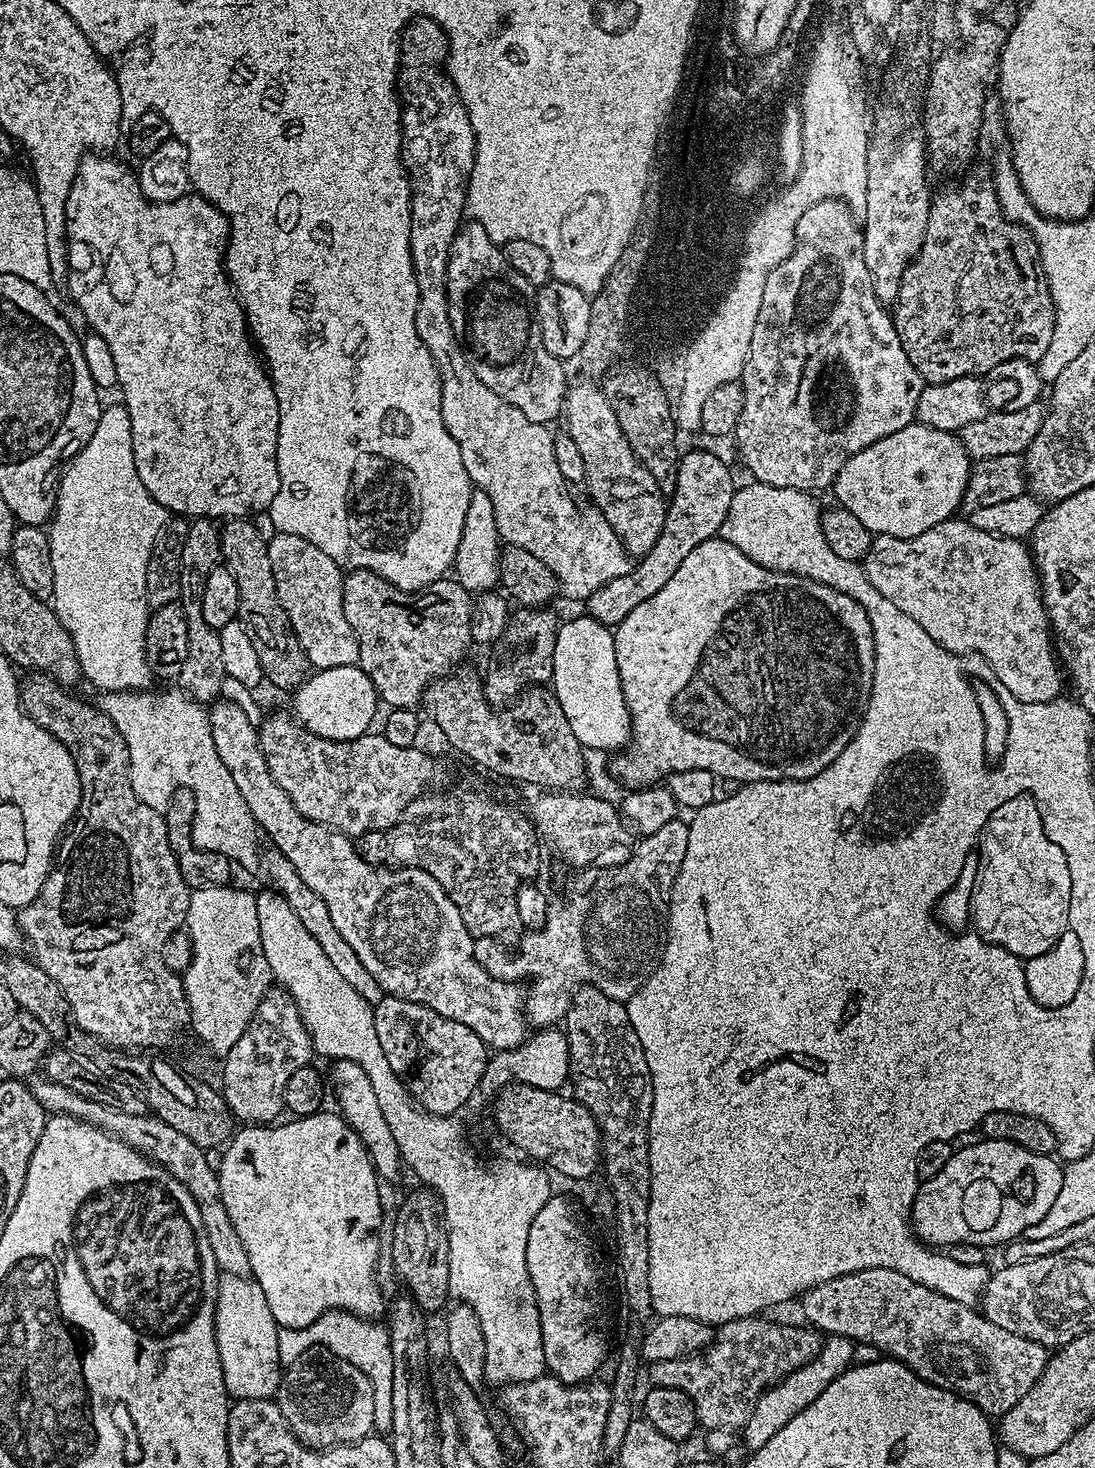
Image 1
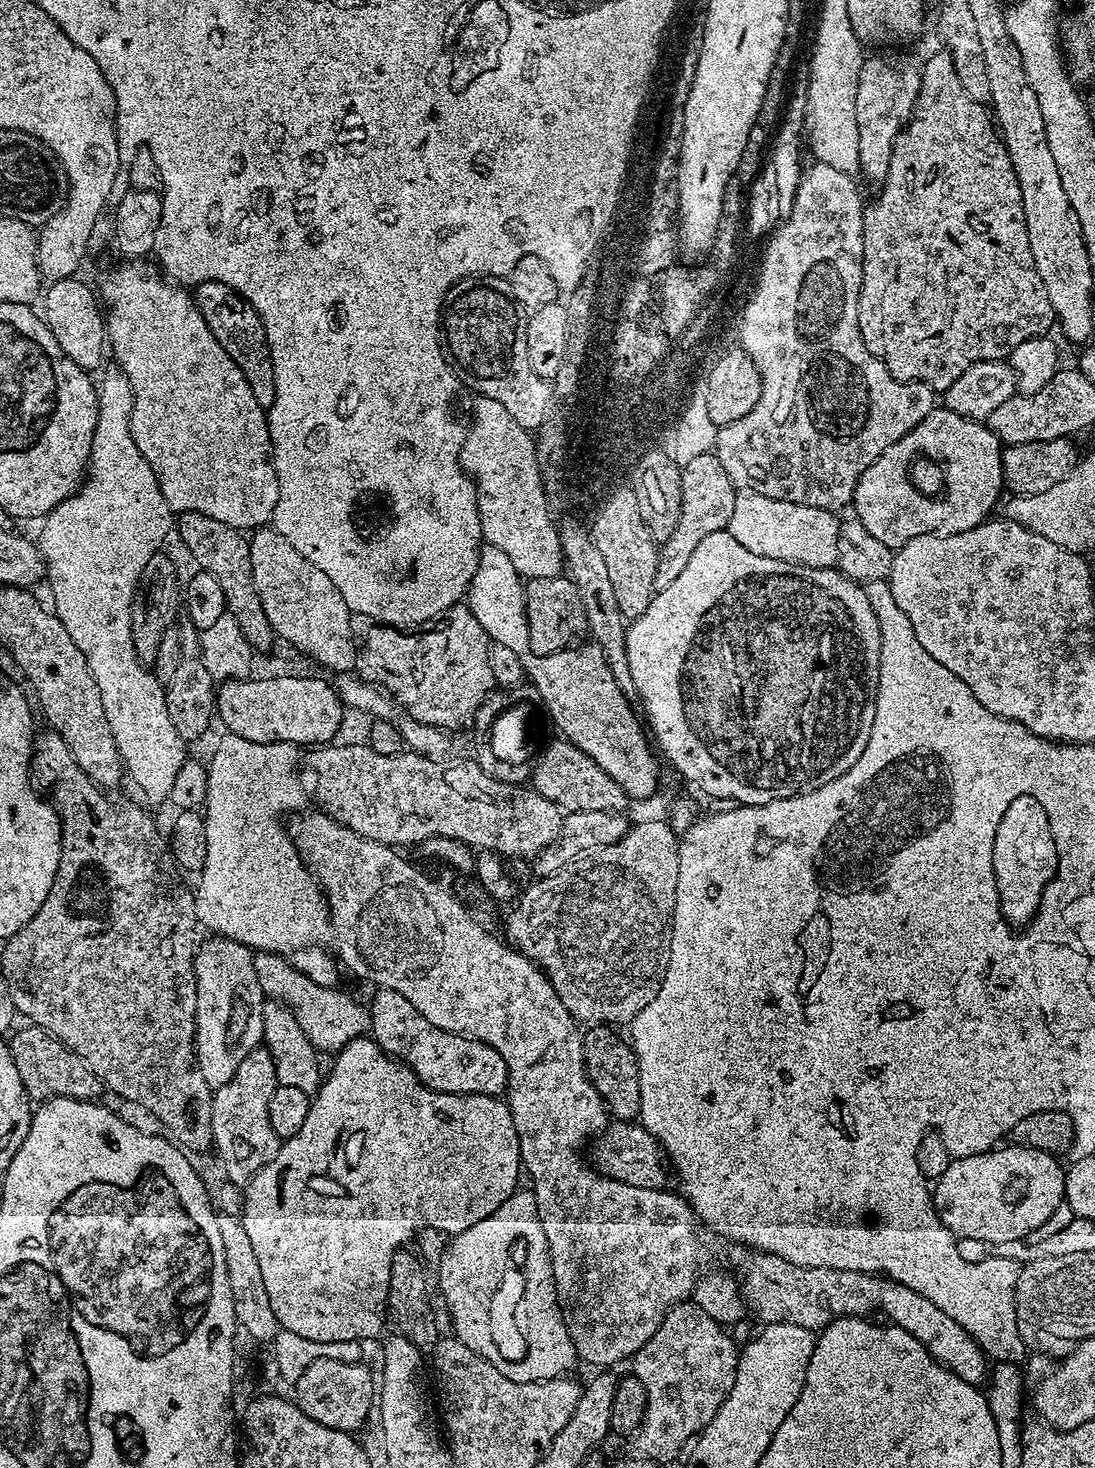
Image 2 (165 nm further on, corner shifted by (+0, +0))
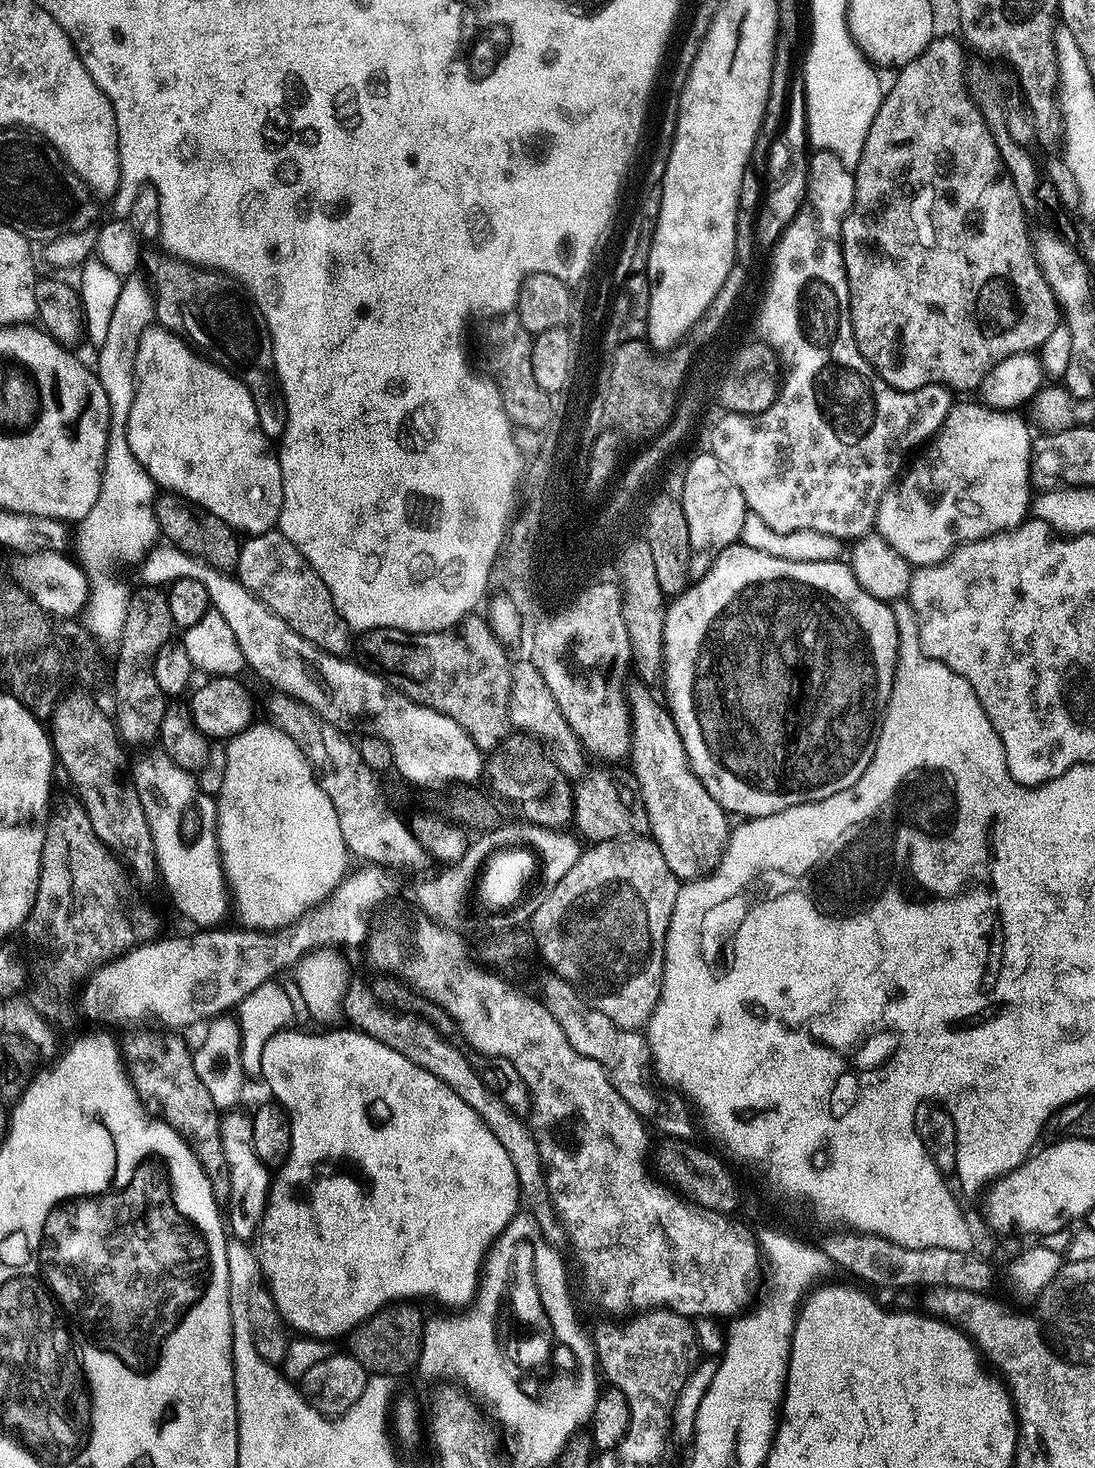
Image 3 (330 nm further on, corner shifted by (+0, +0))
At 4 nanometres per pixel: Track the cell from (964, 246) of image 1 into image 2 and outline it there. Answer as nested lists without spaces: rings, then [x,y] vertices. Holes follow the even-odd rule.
[[[951,51],[944,54],[929,55],[923,61],[920,78],[920,97],[916,100],[916,109],[912,119],[904,125],[896,148],[892,151],[890,170],[883,181],[884,189],[873,204],[869,203],[864,210],[864,270],[860,287],[858,322],[860,333],[874,358],[883,360],[886,370],[894,378],[905,382],[929,384],[934,390],[943,390],[970,366],[983,360],[1004,360],[1011,357],[1012,351],[1022,342],[1035,336],[1051,333],[1056,320],[1056,312],[1050,302],[1050,294],[1046,294],[1046,286],[1038,272],[1034,254],[1030,248],[1030,234],[1026,224],[1022,190],[1018,186],[1018,178],[1014,174],[1014,166],[1010,162],[1010,154],[990,115],[983,103],[975,101],[962,86],[957,61]]]

